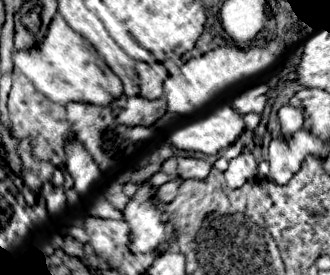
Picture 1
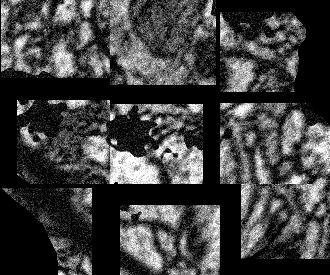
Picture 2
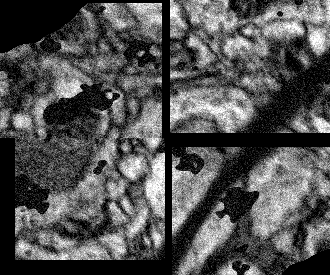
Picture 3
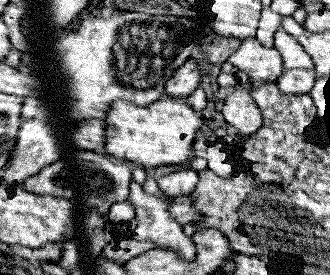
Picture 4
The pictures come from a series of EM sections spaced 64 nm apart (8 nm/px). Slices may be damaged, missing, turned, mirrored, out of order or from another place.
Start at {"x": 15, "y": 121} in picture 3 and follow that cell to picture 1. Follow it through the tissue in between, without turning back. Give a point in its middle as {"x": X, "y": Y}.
{"x": 167, "y": 272}

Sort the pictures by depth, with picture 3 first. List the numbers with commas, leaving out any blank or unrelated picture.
3, 2, 1, 4

